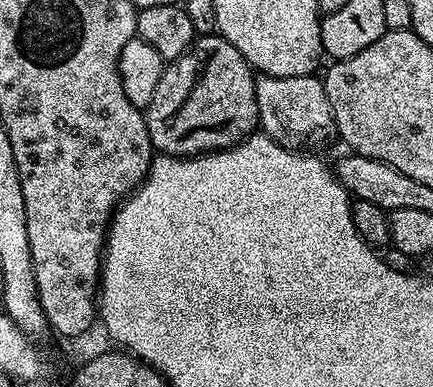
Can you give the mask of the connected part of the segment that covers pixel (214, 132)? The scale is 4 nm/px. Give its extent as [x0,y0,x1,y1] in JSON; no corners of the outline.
[146,36,260,157]

